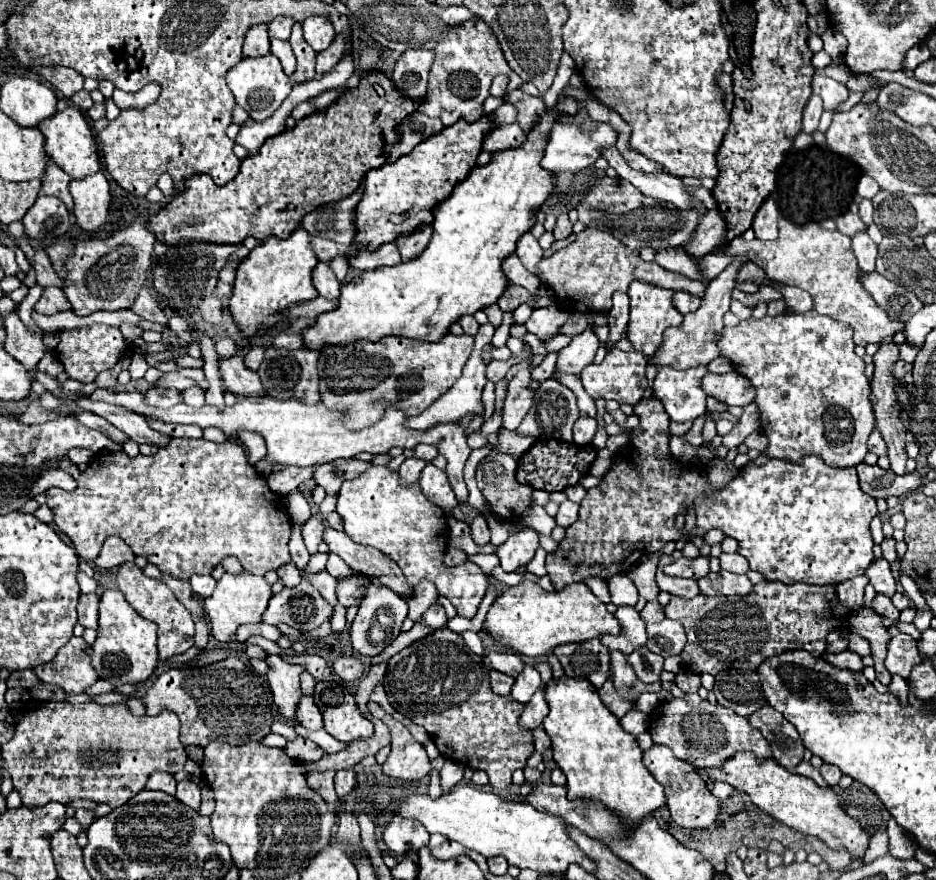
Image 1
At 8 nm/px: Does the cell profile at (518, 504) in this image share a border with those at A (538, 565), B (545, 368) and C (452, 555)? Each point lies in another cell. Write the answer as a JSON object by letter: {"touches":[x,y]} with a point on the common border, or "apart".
{"A":"apart","B":"apart","C":"apart"}

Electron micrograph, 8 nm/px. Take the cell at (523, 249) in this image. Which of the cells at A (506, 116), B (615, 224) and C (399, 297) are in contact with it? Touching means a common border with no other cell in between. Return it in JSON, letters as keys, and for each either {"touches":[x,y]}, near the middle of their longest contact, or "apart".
{"A":"apart","B":"apart","C":{"touches":[518,240]}}

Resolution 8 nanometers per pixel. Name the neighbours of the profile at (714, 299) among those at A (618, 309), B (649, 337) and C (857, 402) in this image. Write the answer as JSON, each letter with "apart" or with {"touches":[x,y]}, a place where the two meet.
{"A":"apart","B":{"touches":[662,336]},"C":{"touches":[716,341]}}

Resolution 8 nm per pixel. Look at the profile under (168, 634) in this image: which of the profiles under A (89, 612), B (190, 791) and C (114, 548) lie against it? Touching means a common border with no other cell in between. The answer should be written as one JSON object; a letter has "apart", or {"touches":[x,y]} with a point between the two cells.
{"A":"apart","B":"apart","C":{"touches":[123,563]}}

